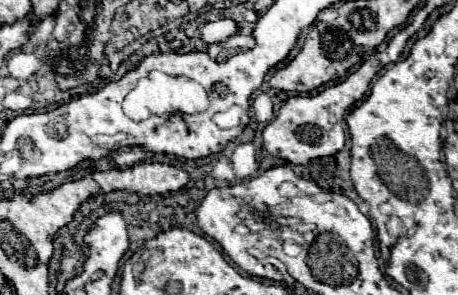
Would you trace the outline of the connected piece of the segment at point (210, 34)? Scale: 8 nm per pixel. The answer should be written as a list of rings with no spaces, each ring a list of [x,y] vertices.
[[[220,19],[214,23],[206,23],[202,27],[202,39],[212,45],[212,43],[220,43],[224,39],[228,39],[230,35],[236,33],[236,23],[230,19]]]

